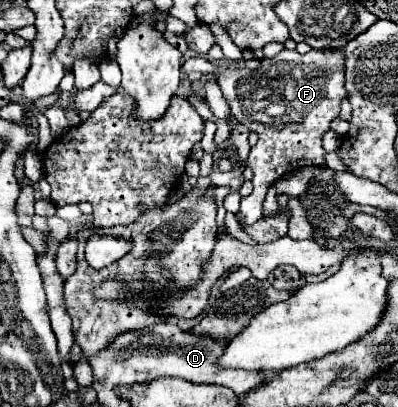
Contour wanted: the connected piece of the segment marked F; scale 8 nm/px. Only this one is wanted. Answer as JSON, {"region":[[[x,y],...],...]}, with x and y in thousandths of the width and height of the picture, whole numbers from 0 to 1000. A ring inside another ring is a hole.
{"region":[[[714,120],[683,145],[658,145],[643,174],[623,174],[618,165],[543,170],[525,147],[490,138],[462,155],[462,174],[540,182],[578,258],[583,287],[618,307],[623,322],[638,322],[648,332],[648,351],[628,366],[618,400],[618,410],[638,420],[638,469],[628,484],[608,489],[603,509],[618,553],[633,553],[658,533],[658,499],[683,450],[744,415],[819,405],[809,332],[849,287],[859,243],[874,238],[874,224],[864,214],[864,135],[854,130],[854,120],[784,120],[769,135]]]}

